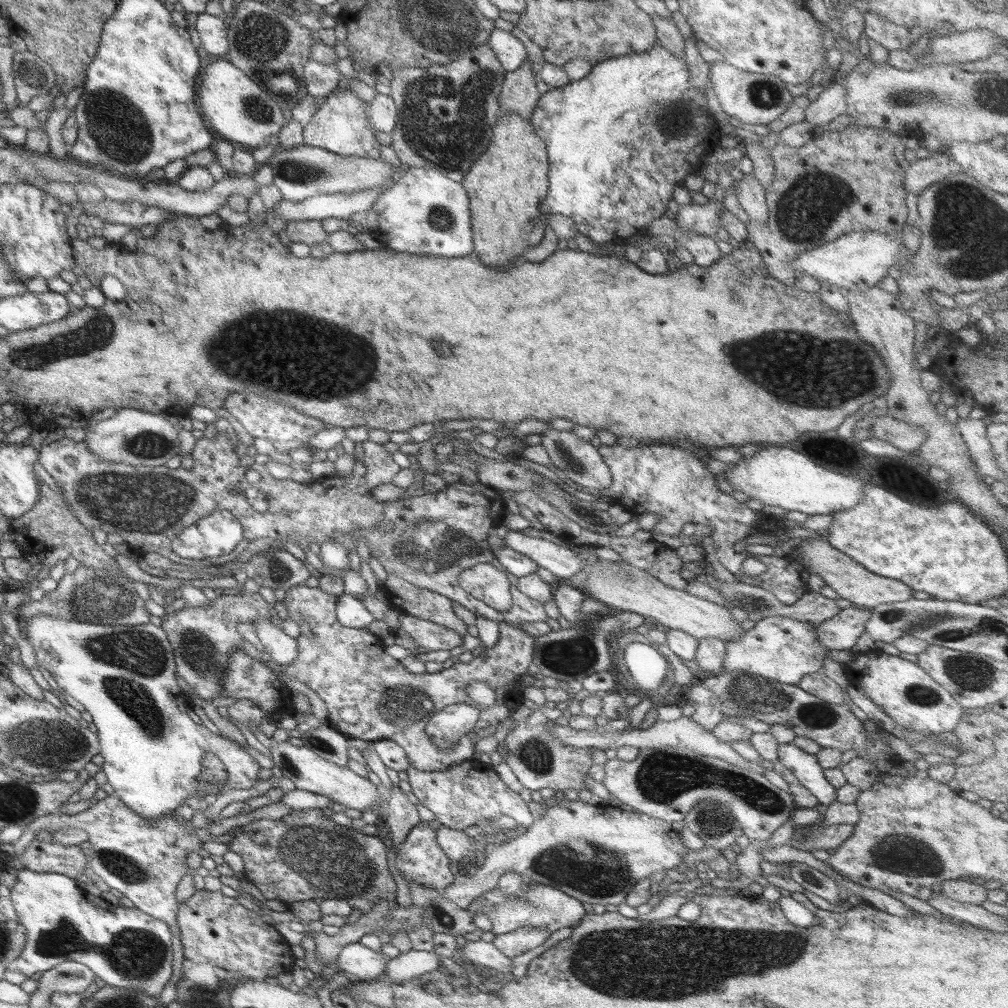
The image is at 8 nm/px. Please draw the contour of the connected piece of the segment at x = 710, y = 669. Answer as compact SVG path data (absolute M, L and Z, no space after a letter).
M706 638L698 641L696 656L693 660L701 670L700 678L712 675L722 675L726 658L726 643L716 638Z

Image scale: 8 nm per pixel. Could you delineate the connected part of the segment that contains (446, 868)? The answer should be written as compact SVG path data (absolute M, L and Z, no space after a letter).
M419 822L410 829L404 842L396 849L394 866L409 884L423 884L438 891L443 891L455 877L455 872L451 871L452 863L436 842L435 829L429 827L427 822Z

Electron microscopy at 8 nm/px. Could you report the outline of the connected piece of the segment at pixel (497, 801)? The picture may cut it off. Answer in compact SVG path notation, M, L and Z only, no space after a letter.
M472 758L456 762L444 770L423 772L410 767L406 773L412 792L422 806L434 812L440 826L474 832L476 829L478 831L479 826L488 824L487 820L501 814L514 818L520 826L527 828L533 823L534 814L530 813L527 802L520 797L520 792L509 789L492 771L491 766L480 764Z

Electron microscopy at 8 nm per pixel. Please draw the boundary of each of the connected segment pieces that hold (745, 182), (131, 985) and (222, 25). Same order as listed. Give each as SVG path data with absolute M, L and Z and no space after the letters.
M752 175L744 176L742 181L735 184L740 187L740 195L737 198L742 210L748 215L749 221L766 224L768 206L766 206L765 188Z
M20 869L10 874L10 901L16 911L19 923L25 928L25 947L20 956L7 969L24 973L27 977L61 966L65 962L78 963L88 967L101 984L128 991L143 992L148 996L160 997L164 986L172 978L172 935L169 926L136 908L124 905L113 906L100 896L89 894L78 887L68 876L56 873L37 873Z
M206 12L197 15L196 30L200 37L200 47L212 56L225 58L229 51L227 20Z

